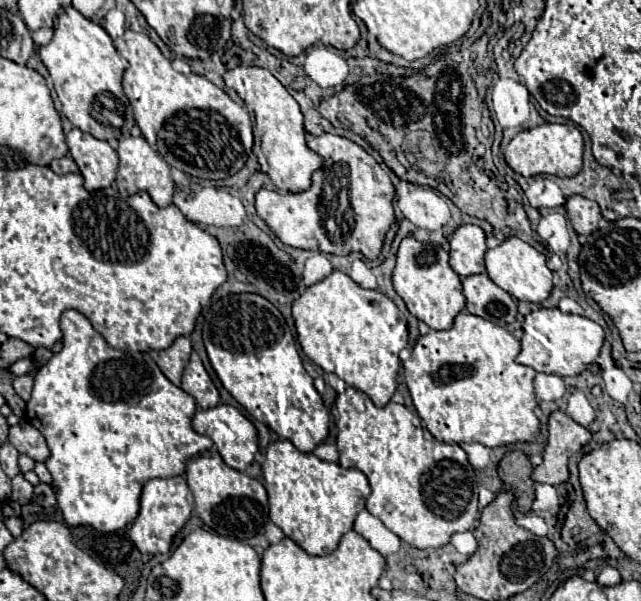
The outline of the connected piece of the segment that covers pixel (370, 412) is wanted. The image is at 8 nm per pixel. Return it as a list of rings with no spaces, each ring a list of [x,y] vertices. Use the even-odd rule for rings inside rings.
[[[347,387],[339,394],[335,405],[339,412],[337,427],[337,449],[339,465],[353,467],[367,475],[371,485],[371,495],[365,501],[365,507],[371,515],[379,517],[383,525],[399,535],[405,543],[427,549],[443,547],[449,543],[451,535],[457,531],[469,531],[477,519],[477,481],[475,471],[467,461],[465,451],[459,445],[447,445],[439,441],[429,441],[423,437],[421,421],[405,405],[387,403],[385,407],[375,407],[373,401],[359,389]]]

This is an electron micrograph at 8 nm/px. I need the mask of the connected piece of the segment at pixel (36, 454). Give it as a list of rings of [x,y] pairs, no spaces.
[[[27,421],[15,425],[9,429],[9,441],[15,445],[15,449],[33,461],[47,461],[49,459],[49,447],[45,437]]]

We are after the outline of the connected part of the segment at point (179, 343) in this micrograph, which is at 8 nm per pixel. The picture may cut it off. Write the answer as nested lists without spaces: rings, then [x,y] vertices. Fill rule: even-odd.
[[[177,337],[169,349],[149,351],[149,355],[173,385],[181,385],[181,375],[191,355],[191,341],[187,337]]]

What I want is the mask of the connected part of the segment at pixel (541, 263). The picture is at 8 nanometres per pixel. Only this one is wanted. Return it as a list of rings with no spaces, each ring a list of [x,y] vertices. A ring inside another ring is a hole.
[[[509,237],[499,247],[489,249],[485,253],[485,263],[491,281],[519,301],[533,301],[533,303],[543,301],[549,297],[553,289],[553,273],[547,267],[547,257],[537,249],[533,249],[529,243],[521,241],[519,237]]]

